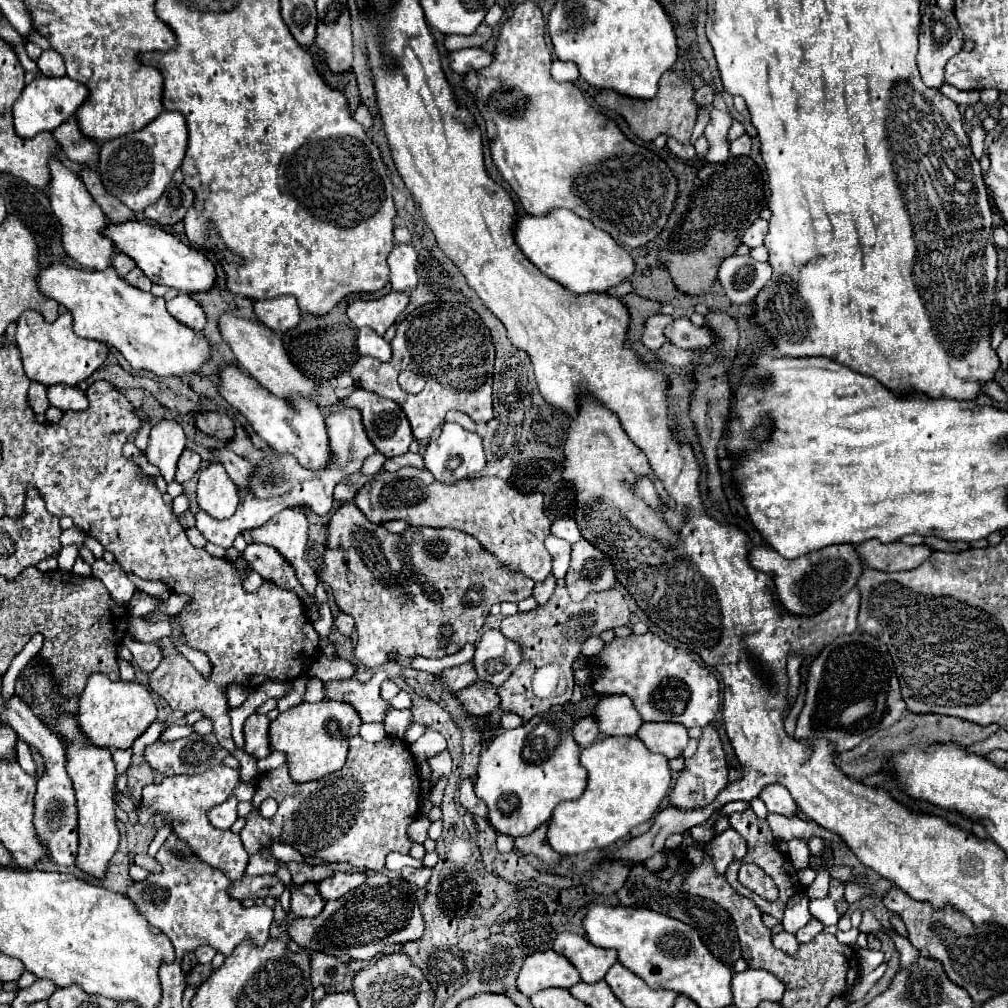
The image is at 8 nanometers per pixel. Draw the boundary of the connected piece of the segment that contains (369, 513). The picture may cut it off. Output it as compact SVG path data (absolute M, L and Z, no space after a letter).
M401 468L397 472L379 472L359 490L355 504L371 522L405 520L409 526L455 528L471 534L479 544L495 554L509 568L521 570L539 582L551 574L551 556L543 540L551 532L551 520L543 510L543 494L521 494L507 480L483 476L459 480L455 484L437 482L427 468Z

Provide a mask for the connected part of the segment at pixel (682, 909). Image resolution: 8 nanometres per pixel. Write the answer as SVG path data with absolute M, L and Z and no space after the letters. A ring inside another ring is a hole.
M637 864L637 866L633 866L631 876L627 878L625 886L617 892L617 896L619 896L621 904L627 908L649 908L657 914L665 914L665 916L671 916L671 918L677 918L677 920L689 924L691 928L695 928L699 932L703 944L711 950L713 956L717 956L721 962L733 966L735 960L741 958L741 946L739 946L735 922L731 920L729 912L725 912L713 900L691 896L691 894L683 892L681 890L683 882L685 882L685 878L681 872L675 872L671 880L663 880L661 876L647 870L643 864Z

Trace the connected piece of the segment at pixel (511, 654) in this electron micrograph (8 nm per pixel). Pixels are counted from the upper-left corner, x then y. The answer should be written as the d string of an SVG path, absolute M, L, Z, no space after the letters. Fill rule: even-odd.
M485 630L475 646L473 664L481 680L501 686L523 660L523 652L515 640L505 638L499 630Z

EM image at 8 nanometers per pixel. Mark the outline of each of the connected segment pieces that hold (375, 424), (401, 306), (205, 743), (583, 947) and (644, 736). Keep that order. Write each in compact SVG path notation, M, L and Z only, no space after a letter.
M355 388L355 392L349 398L345 398L345 404L361 410L367 436L385 458L395 458L409 450L409 444L413 442L413 432L411 432L411 426L409 426L409 420L403 412L403 408L397 402L381 398L375 392L367 392L363 388Z
M389 292L379 300L357 300L349 304L347 316L357 326L369 326L377 334L385 334L385 330L395 324L397 316L407 308L409 296L405 292Z
M191 734L189 738L181 738L175 742L155 742L147 746L145 762L163 776L201 774L203 770L223 764L229 754L231 752L219 746L215 736Z
M563 932L553 944L555 952L561 952L581 974L583 982L599 982L605 978L609 968L617 962L615 950L603 950L593 946L587 938Z
M645 722L643 728L639 728L637 738L641 738L651 752L677 758L689 742L689 732L683 724L675 722Z

